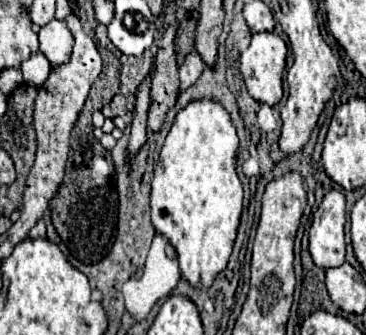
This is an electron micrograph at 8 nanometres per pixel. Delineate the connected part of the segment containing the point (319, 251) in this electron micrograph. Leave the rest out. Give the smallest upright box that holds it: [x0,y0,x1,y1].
[310,188,346,268]

